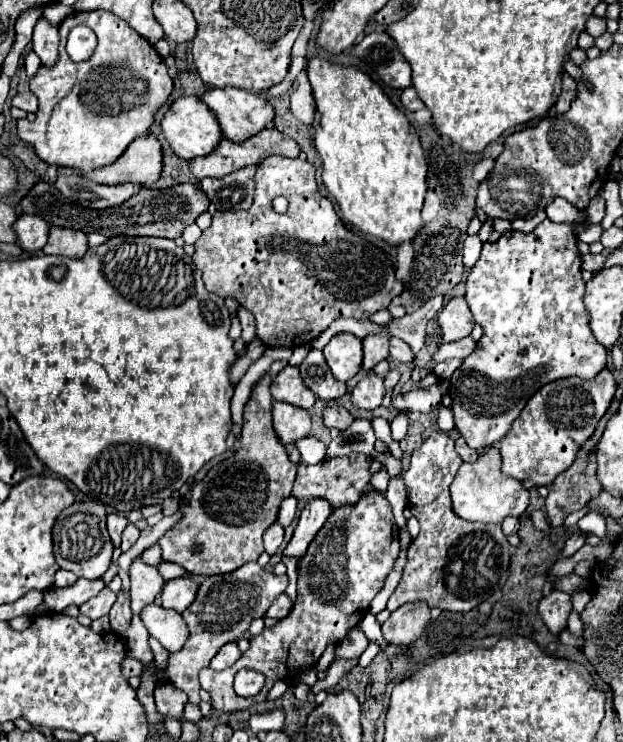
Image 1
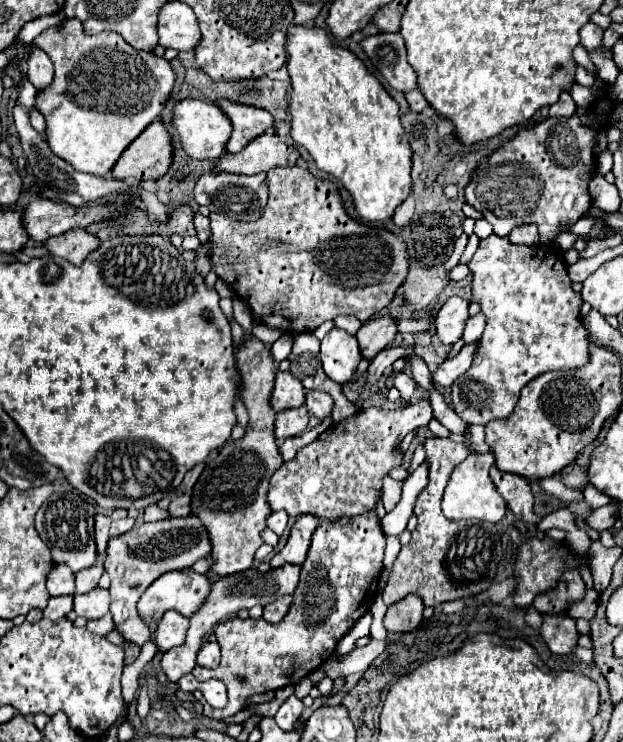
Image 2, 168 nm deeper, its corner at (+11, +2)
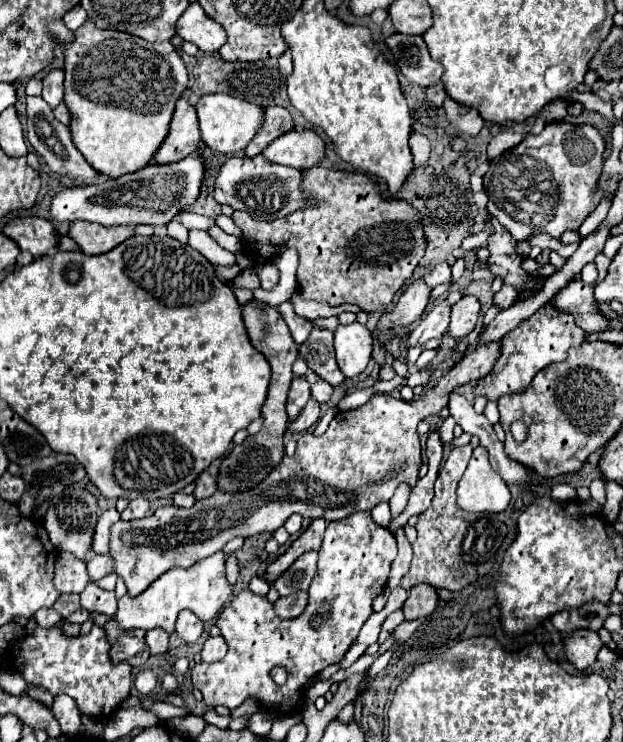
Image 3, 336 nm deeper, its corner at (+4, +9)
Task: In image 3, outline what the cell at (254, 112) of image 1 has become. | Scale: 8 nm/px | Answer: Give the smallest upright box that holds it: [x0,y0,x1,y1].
[245,107,293,157]

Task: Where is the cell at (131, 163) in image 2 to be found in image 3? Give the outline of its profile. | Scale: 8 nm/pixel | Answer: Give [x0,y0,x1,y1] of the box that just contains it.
[151,99,201,165]

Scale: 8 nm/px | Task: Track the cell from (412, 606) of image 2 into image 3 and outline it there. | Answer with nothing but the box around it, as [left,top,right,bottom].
[403,585,437,621]

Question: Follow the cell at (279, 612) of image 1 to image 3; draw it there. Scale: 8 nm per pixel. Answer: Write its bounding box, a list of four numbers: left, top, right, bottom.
[275,591,307,619]

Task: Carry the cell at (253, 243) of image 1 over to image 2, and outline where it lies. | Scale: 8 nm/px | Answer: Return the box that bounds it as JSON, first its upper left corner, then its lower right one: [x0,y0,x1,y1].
[196,166,408,334]

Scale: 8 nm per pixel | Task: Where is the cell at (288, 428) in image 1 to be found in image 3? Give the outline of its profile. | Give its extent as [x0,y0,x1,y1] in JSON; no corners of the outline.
[289,399,321,433]

